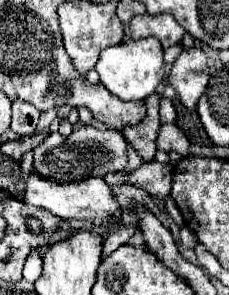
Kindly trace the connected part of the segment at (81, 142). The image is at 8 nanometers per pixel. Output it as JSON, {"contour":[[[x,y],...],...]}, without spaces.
{"contour":[[[82,125],[72,131],[70,137],[62,137],[58,131],[50,133],[36,149],[34,149],[34,171],[44,177],[56,181],[76,181],[90,177],[92,171],[114,173],[126,165],[126,139],[120,131],[112,129],[96,129],[90,125]]]}

